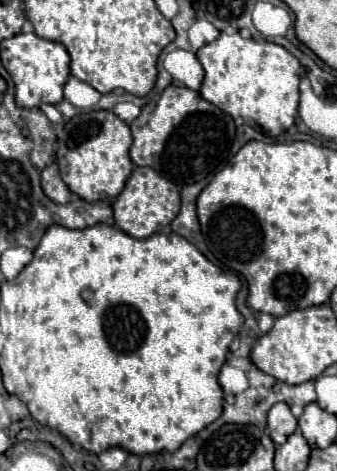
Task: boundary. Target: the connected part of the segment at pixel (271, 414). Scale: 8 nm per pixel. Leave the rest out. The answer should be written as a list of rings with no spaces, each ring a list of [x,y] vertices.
[[[276,403],[268,411],[268,431],[274,443],[284,443],[288,435],[296,431],[296,427],[296,417],[290,413],[290,407],[286,403]]]

